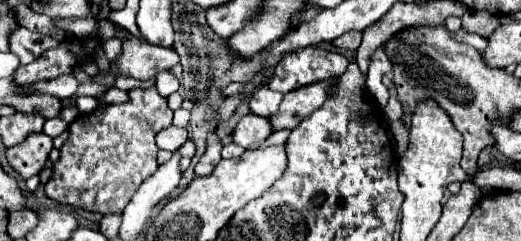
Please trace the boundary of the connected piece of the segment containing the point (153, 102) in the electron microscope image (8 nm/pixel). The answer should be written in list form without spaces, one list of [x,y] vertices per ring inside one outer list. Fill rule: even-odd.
[[[155,87],[133,89],[129,95],[131,101],[125,105],[99,105],[93,113],[79,115],[71,123],[69,139],[45,185],[49,199],[101,215],[117,213],[125,209],[141,181],[155,173],[159,151],[155,135],[171,125],[173,111]]]

